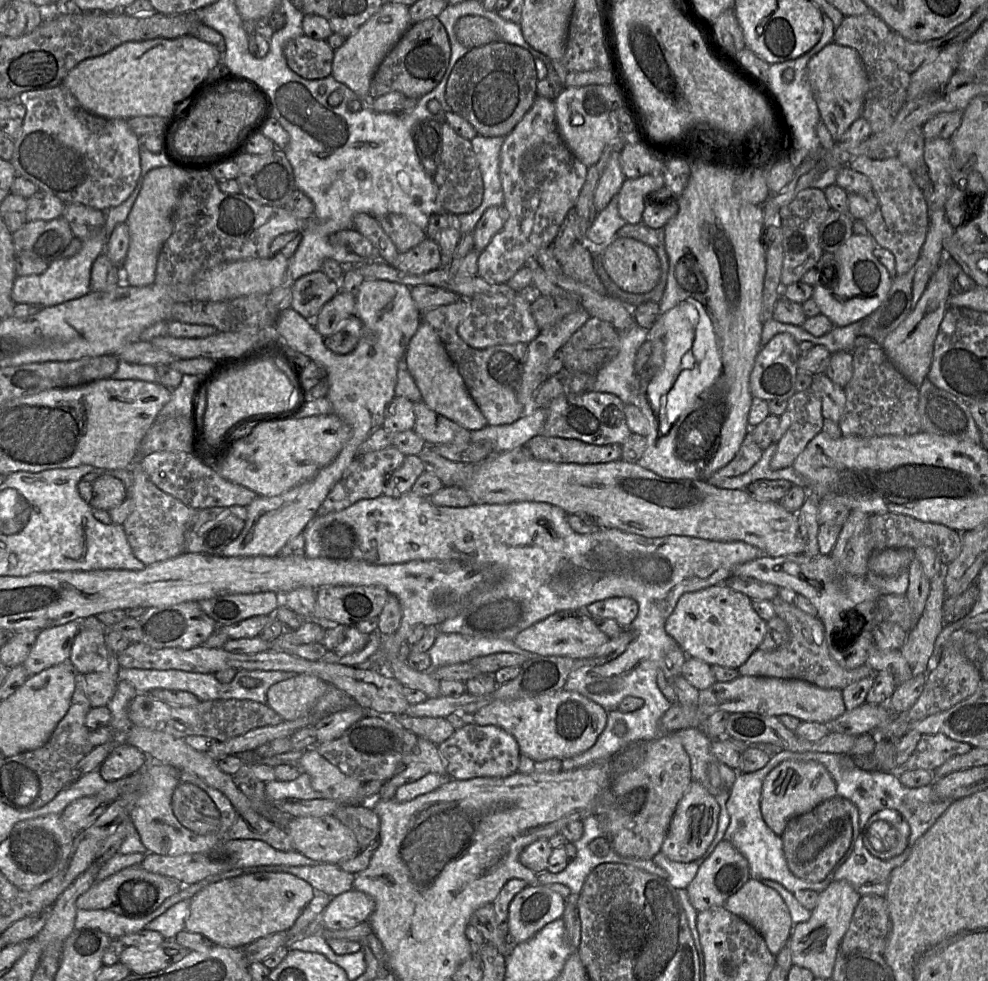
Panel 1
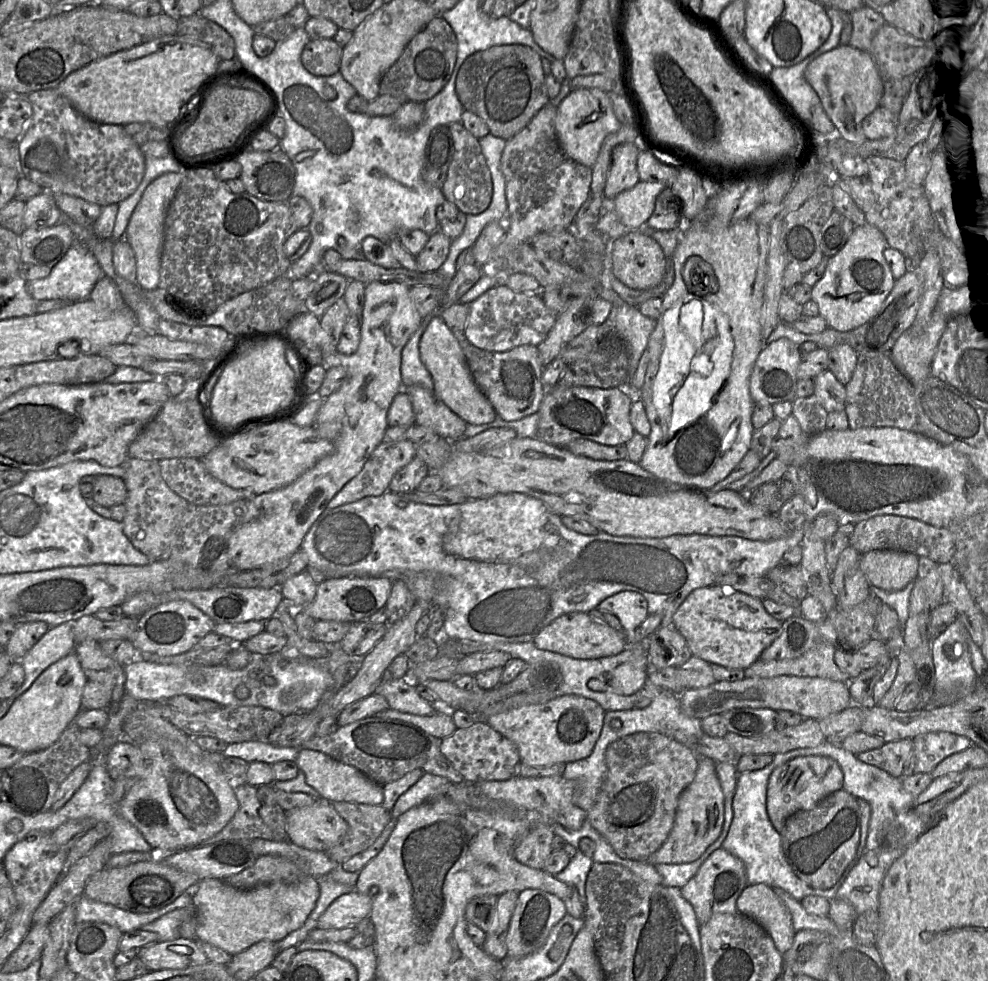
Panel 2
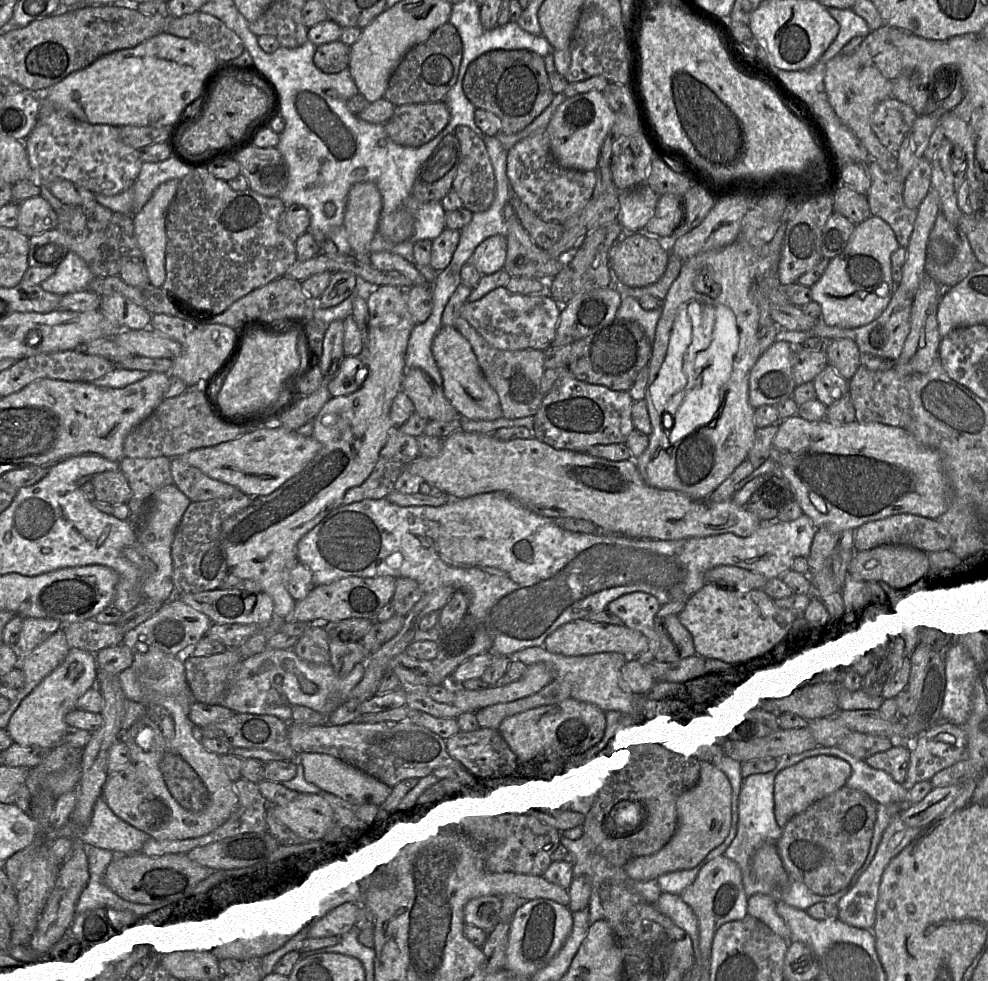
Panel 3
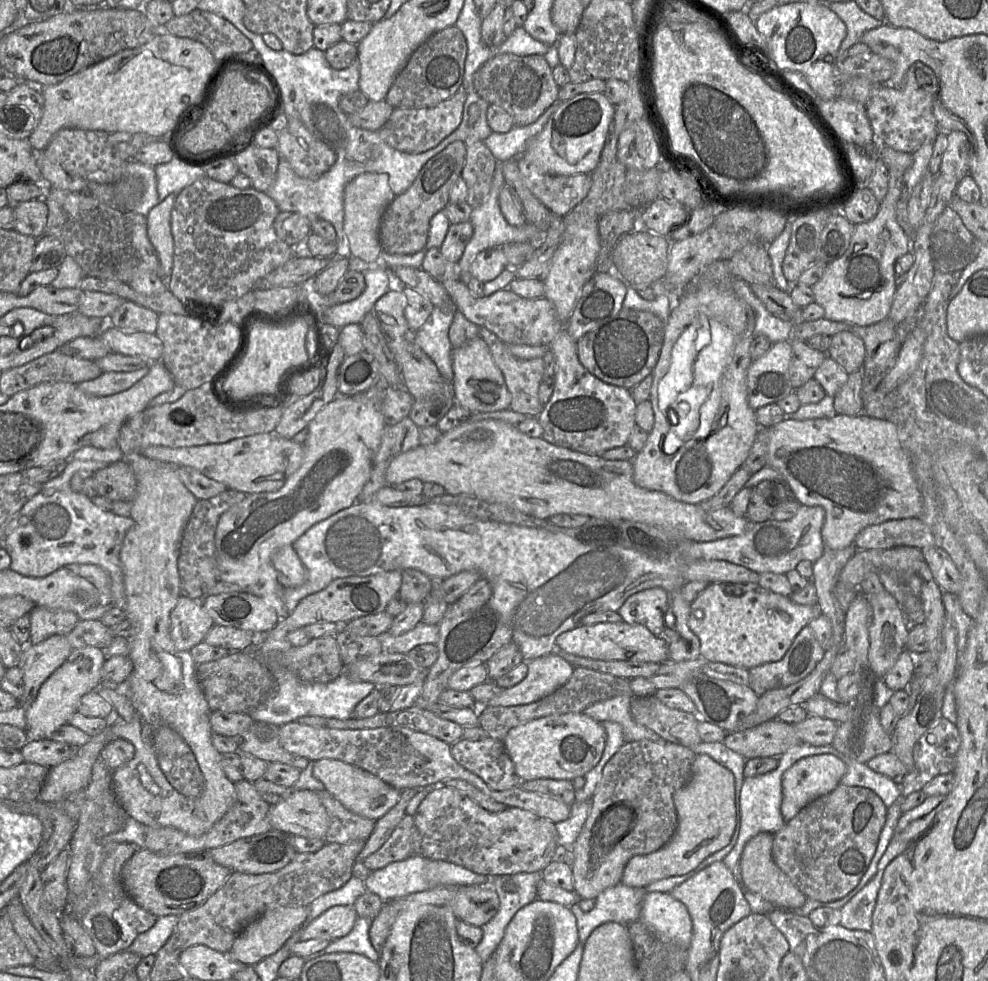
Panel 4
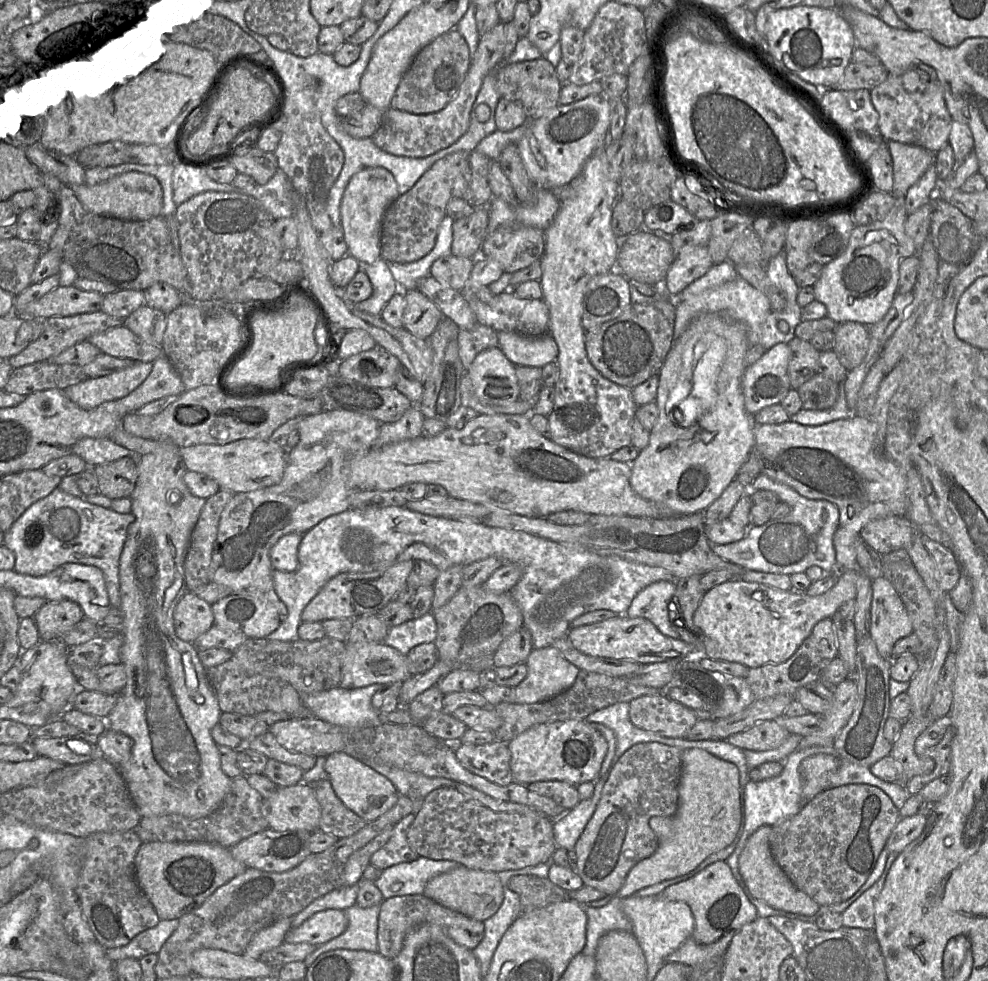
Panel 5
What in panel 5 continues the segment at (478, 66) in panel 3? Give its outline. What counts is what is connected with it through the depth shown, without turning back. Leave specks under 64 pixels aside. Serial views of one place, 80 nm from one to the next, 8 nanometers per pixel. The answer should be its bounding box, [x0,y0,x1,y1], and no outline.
[496,56,563,119]

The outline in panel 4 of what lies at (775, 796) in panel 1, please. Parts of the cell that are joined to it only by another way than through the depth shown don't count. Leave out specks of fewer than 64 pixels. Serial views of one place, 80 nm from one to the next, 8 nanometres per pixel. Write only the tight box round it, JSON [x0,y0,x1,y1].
[781,754,846,822]

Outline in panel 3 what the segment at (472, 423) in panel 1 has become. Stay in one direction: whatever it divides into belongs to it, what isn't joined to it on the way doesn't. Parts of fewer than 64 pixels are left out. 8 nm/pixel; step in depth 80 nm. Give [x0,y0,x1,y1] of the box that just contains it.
[431,326,502,421]

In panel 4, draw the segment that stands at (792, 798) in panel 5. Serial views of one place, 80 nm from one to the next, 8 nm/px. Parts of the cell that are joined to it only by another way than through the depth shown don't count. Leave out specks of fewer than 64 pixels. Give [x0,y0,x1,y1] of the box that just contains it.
[723,743,827,883]

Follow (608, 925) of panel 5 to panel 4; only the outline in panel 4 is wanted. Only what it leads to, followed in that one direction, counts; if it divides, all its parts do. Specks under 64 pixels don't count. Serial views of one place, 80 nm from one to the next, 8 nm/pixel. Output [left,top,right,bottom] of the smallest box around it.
[571,882,646,944]

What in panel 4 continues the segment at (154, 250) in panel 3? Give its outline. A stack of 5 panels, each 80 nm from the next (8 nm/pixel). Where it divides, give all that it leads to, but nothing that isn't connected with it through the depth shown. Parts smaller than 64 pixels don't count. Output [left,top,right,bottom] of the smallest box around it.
[146,194,176,281]

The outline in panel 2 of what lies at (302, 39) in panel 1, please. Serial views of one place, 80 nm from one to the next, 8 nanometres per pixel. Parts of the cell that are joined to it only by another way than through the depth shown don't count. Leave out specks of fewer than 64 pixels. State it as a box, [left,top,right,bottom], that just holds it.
[301,39,343,76]

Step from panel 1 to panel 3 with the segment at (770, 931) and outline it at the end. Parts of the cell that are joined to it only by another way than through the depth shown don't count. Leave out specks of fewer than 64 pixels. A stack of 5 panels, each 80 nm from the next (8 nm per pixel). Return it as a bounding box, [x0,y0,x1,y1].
[747,893,789,940]

